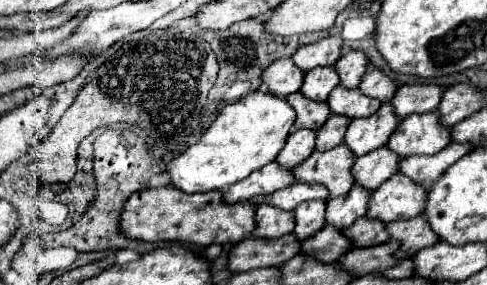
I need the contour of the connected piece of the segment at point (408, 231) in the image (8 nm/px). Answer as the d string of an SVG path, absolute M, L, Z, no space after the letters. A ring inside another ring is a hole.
M417 216L417 218L409 218L409 220L397 220L397 222L389 222L387 224L387 232L391 234L393 240L401 242L401 250L397 252L399 258L413 258L415 252L433 246L437 240L437 236L433 236L433 230L429 228L429 224L425 224L425 216Z

